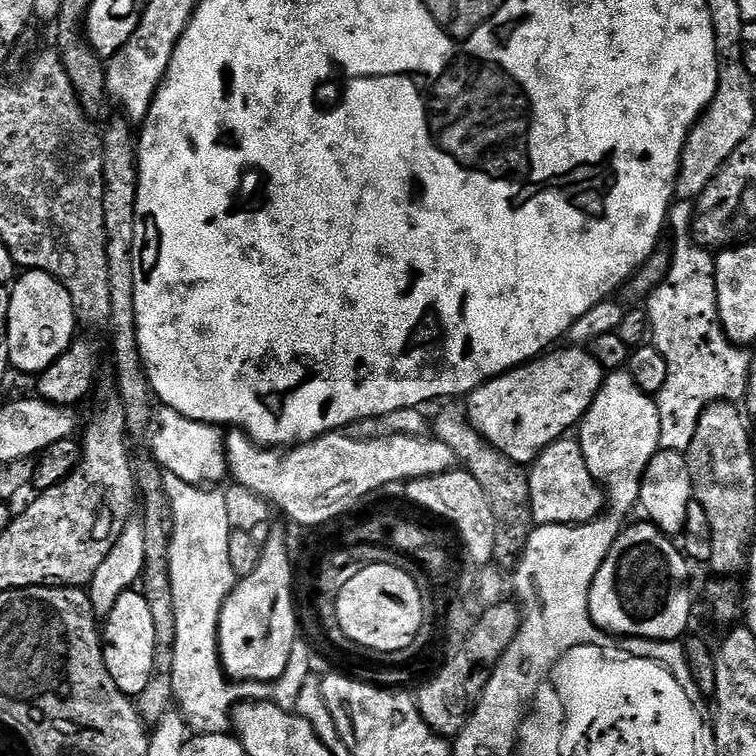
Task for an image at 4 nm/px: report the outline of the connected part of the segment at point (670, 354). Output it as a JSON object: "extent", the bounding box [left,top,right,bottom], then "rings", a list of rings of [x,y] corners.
{"extent":[646,200,753,453],"rings":[[[676,200],[668,210],[667,227],[672,228],[670,243],[672,246],[672,265],[670,274],[666,274],[666,282],[650,294],[646,309],[650,340],[654,347],[666,358],[668,373],[666,386],[654,397],[658,418],[660,419],[659,444],[663,451],[687,453],[698,430],[698,422],[702,414],[712,404],[721,402],[740,402],[747,397],[748,379],[750,378],[750,362],[753,353],[747,347],[734,344],[725,334],[718,314],[718,294],[716,293],[716,256],[709,249],[696,241],[692,232],[694,204],[690,200]]]}

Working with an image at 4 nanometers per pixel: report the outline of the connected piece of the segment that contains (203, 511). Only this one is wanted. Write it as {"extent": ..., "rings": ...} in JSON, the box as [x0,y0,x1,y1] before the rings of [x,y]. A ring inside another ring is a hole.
{"extent":[164,475,238,735],"rings":[[[165,475],[164,488],[174,517],[168,569],[176,607],[174,670],[171,671],[175,703],[191,735],[227,735],[234,728],[234,714],[226,700],[229,681],[220,658],[220,616],[238,577],[230,562],[233,528],[226,512],[226,498],[223,491],[182,482],[182,478],[169,475]]]}

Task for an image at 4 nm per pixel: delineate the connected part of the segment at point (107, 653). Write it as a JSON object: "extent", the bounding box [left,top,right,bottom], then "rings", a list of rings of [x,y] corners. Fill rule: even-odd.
{"extent":[102,590,156,698],"rings":[[[129,590],[118,598],[118,602],[114,602],[114,610],[110,610],[102,628],[102,643],[106,670],[110,670],[114,686],[133,698],[140,696],[142,690],[146,690],[146,682],[150,682],[152,673],[156,671],[154,617],[150,614],[143,591]]]}

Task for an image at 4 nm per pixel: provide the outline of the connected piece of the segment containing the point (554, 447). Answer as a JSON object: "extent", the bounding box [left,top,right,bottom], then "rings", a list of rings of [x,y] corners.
{"extent":[530,438,605,524],"rings":[[[561,438],[540,451],[531,465],[530,502],[532,519],[541,524],[586,524],[605,511],[601,481],[591,474],[576,438]]]}

